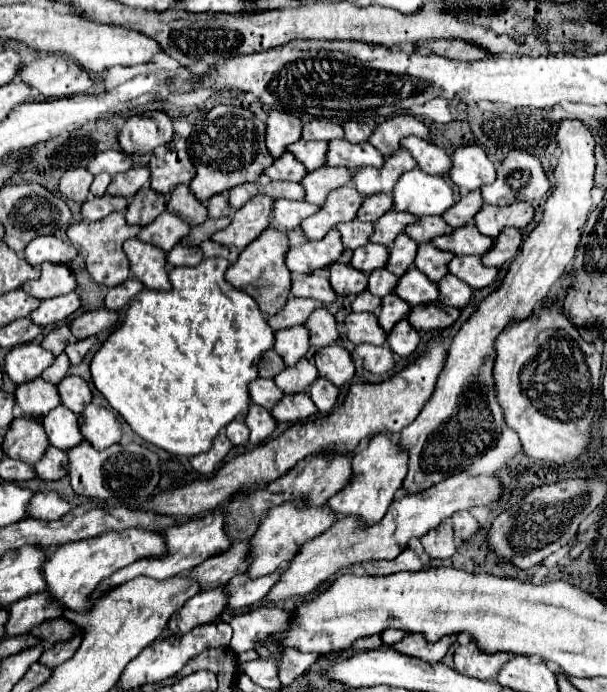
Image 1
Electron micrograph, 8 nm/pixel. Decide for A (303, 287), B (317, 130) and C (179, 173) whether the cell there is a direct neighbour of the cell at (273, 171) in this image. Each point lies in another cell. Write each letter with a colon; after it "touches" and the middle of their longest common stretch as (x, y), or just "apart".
A: apart
B: apart
C: apart

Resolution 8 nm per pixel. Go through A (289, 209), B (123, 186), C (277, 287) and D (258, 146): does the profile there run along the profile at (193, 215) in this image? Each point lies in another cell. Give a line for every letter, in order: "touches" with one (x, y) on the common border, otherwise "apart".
A: apart
B: apart
C: apart
D: touches (195, 195)

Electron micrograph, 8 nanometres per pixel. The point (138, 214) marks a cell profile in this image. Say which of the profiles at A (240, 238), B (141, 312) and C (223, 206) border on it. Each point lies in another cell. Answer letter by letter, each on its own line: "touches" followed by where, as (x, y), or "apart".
A: apart
B: apart
C: apart

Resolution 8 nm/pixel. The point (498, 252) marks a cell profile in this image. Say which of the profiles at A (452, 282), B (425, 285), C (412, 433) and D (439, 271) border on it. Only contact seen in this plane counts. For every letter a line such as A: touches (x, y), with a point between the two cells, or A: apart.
A: apart
B: apart
C: touches (519, 251)
D: apart

